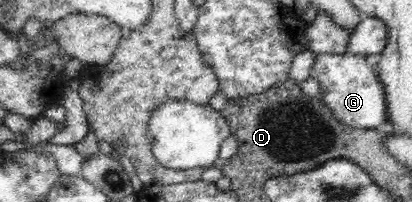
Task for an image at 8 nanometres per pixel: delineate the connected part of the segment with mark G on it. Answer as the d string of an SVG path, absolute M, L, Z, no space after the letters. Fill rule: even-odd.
M316 53L309 77L319 83L319 97L335 119L353 129L385 127L386 99L372 62L363 55Z

